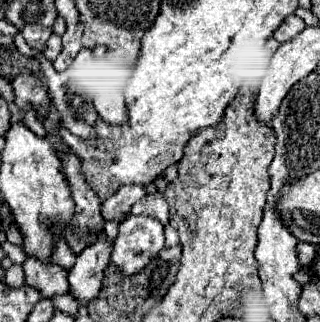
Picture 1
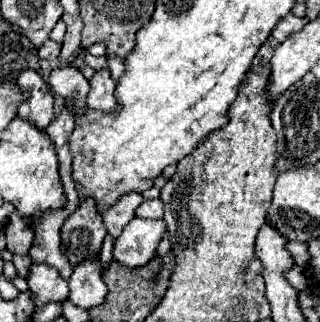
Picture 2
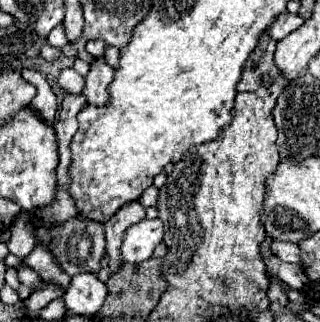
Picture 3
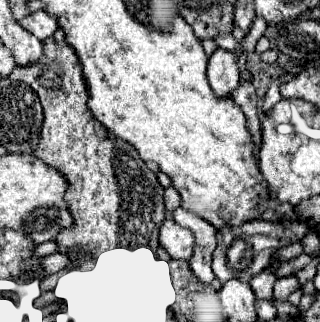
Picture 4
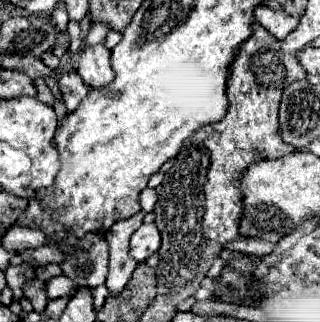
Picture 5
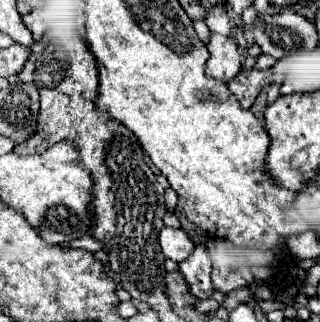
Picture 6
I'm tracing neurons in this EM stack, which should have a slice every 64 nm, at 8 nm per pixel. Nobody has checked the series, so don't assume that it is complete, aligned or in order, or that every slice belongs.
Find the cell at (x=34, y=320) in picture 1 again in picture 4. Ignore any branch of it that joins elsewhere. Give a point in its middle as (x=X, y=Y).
(x=266, y=311)

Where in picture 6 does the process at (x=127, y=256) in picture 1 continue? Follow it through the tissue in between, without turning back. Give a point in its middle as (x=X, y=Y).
(x=176, y=246)

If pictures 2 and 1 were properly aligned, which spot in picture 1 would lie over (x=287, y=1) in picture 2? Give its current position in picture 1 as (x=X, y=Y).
(x=287, y=1)

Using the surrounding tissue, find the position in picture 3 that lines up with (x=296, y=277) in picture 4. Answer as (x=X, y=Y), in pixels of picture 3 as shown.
(x=23, y=277)

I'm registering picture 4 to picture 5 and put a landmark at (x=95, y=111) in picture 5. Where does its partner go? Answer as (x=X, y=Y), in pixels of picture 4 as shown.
(x=224, y=111)

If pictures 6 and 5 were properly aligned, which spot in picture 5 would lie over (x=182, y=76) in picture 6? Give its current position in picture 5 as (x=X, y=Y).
(x=137, y=76)

